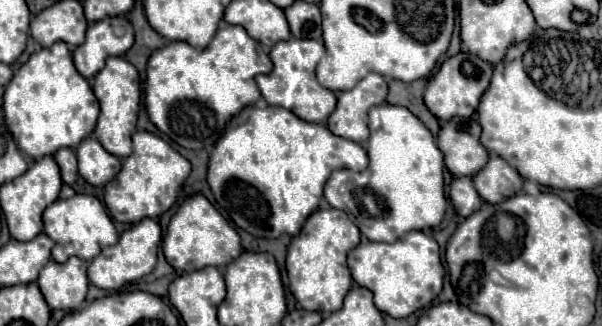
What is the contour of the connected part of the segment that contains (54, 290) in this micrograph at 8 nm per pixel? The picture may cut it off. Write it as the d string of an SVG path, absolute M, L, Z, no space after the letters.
M70 258L64 264L50 260L38 278L38 286L52 310L76 310L84 304L88 292L88 262Z

